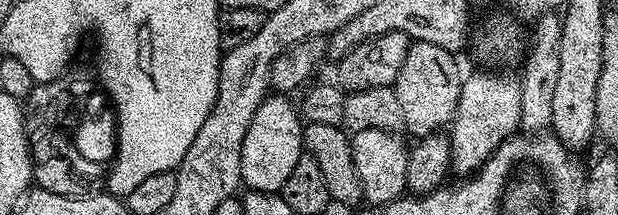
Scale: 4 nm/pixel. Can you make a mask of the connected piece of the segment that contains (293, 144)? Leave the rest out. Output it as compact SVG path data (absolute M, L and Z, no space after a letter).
M281 93L265 98L247 129L247 137L243 137L241 181L248 190L280 192L283 181L287 181L303 154L303 123L298 108L294 104L292 107L285 99L288 98Z

